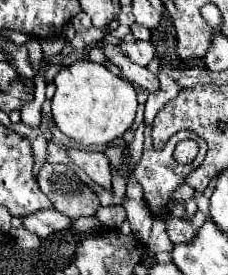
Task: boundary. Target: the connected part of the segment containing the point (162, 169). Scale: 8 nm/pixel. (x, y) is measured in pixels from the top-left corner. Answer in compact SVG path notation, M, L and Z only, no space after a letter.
M163 146L161 150L145 150L135 168L135 178L143 186L143 200L155 218L165 218L169 214L169 196L185 178L171 168L171 162L177 160Z

